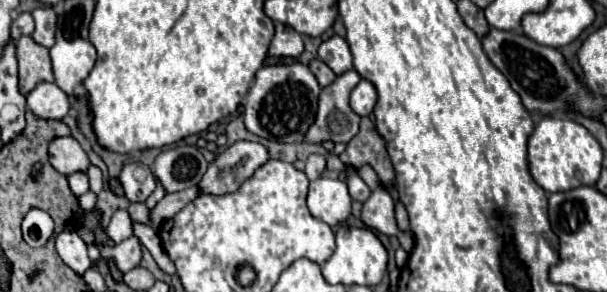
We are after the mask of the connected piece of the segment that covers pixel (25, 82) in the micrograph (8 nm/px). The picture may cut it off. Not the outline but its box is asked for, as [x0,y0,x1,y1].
[16,37,54,95]

